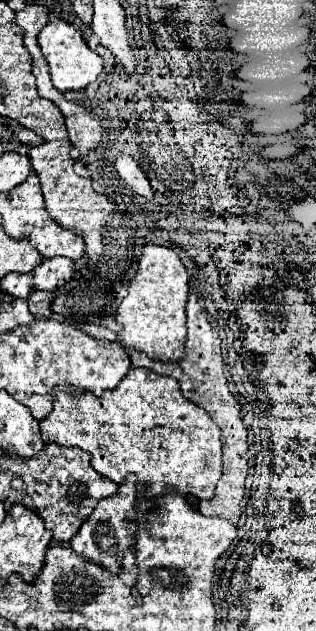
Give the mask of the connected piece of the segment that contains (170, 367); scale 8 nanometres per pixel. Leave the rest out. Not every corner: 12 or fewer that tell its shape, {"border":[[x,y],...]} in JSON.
{"border":[[190,284],[180,362],[130,352],[132,366],[178,380],[222,430],[224,468],[248,480],[248,434],[228,386],[222,332]]}

